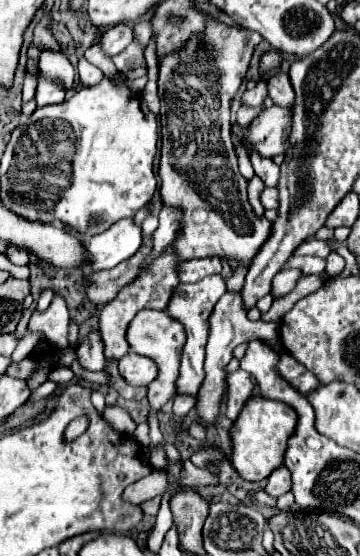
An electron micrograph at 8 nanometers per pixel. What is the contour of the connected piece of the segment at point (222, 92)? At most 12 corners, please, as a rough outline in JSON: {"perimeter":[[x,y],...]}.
{"perimeter":[[210,20],[160,60],[162,202],[182,260],[250,266],[230,102],[262,36]]}

